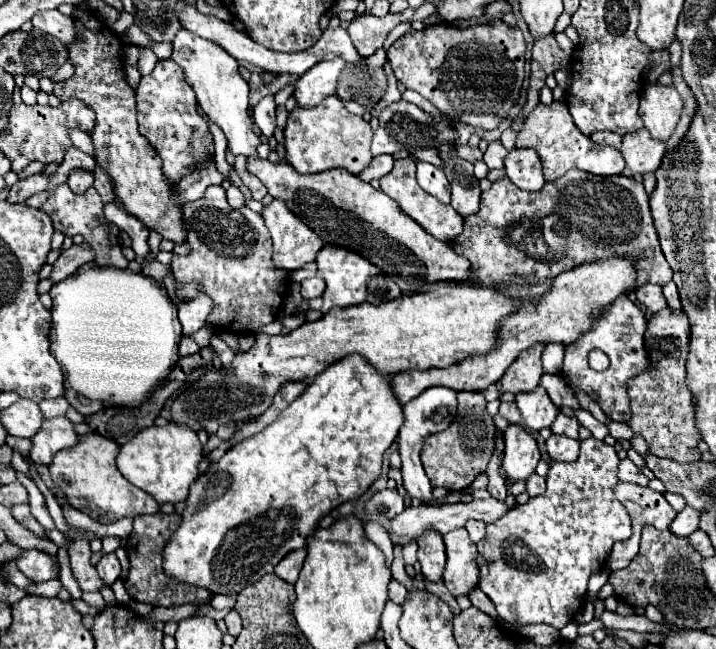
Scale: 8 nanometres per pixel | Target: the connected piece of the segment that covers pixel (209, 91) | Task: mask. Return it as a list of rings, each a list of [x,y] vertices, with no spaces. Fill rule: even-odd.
[[[178,32],[174,36],[174,54],[172,60],[184,68],[188,84],[194,88],[200,108],[210,116],[214,124],[222,128],[228,140],[228,150],[238,156],[258,156],[256,148],[260,144],[260,138],[252,132],[250,116],[248,116],[248,82],[238,72],[238,62],[222,52],[218,44],[210,44],[208,40],[202,40],[200,36],[194,36],[192,32]]]

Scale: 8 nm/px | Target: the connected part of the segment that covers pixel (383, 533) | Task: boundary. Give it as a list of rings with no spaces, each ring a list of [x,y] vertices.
[[[368,521],[364,524],[364,531],[365,531],[366,537],[369,540],[371,540],[373,543],[375,543],[384,553],[386,557],[386,563],[388,567],[390,567],[392,560],[394,558],[394,555],[393,555],[394,546],[389,537],[388,532],[381,527],[383,526],[381,526],[377,522]]]

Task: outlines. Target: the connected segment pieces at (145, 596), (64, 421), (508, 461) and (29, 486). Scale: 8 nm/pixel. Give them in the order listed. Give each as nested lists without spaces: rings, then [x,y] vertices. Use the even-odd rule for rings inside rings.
[[[150,514],[150,516],[136,516],[134,530],[128,536],[128,558],[130,558],[130,574],[126,578],[126,590],[138,602],[148,602],[152,606],[180,606],[180,604],[202,604],[210,598],[206,588],[190,586],[186,582],[178,582],[176,578],[168,576],[162,568],[162,550],[176,528],[182,524],[180,514]]]
[[[66,416],[50,418],[42,422],[42,428],[32,438],[32,462],[50,464],[56,452],[64,448],[72,448],[78,444],[78,434],[74,430],[74,424]]]
[[[510,424],[504,432],[504,470],[506,476],[514,482],[528,480],[530,474],[534,474],[536,464],[540,460],[540,450],[536,446],[536,440],[518,424]]]
[[[16,471],[16,479],[28,490],[31,514],[45,529],[55,529],[55,524],[48,513],[45,498],[35,483],[19,471]]]

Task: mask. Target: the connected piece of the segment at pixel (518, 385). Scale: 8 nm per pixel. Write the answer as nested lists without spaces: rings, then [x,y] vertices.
[[[542,346],[528,348],[518,356],[518,360],[514,360],[514,364],[506,370],[506,374],[500,380],[504,392],[512,392],[512,394],[530,392],[538,386],[542,376],[542,364],[540,364],[542,350],[544,350]]]

